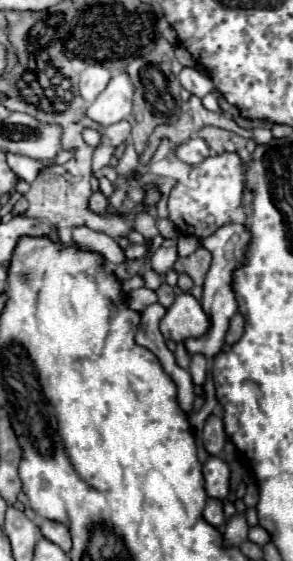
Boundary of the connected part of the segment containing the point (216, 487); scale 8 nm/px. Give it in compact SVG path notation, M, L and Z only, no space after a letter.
M210 457L202 467L202 475L208 497L225 500L229 494L230 481L230 469L226 461L220 457Z

